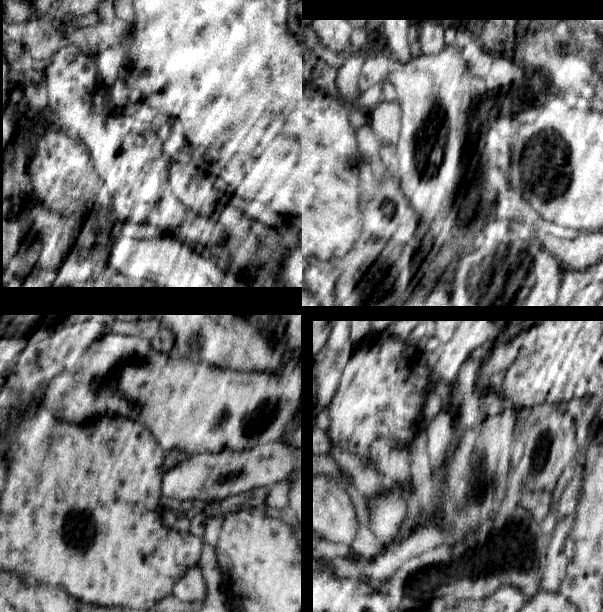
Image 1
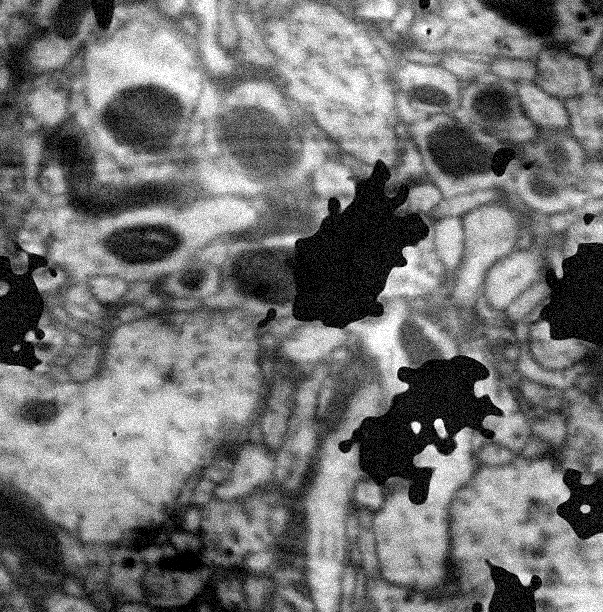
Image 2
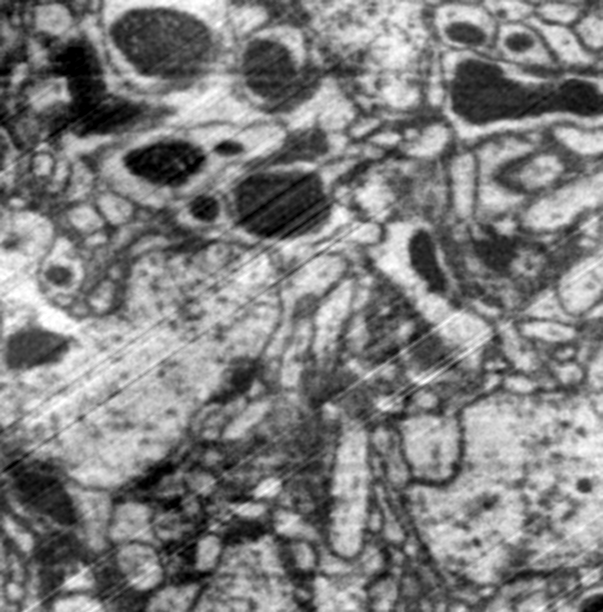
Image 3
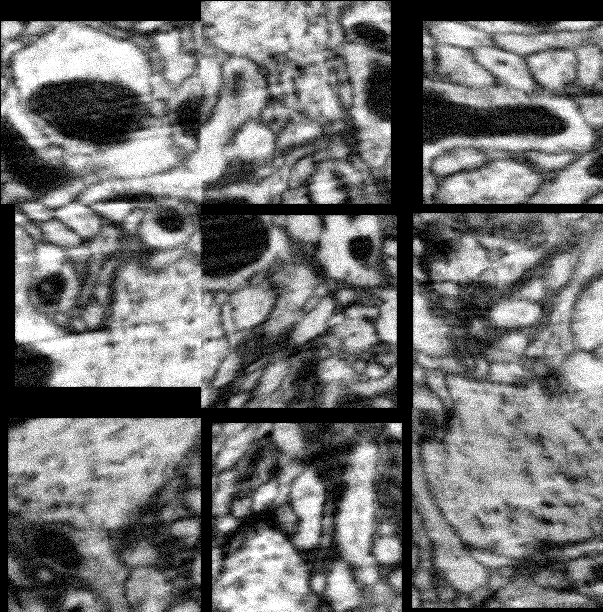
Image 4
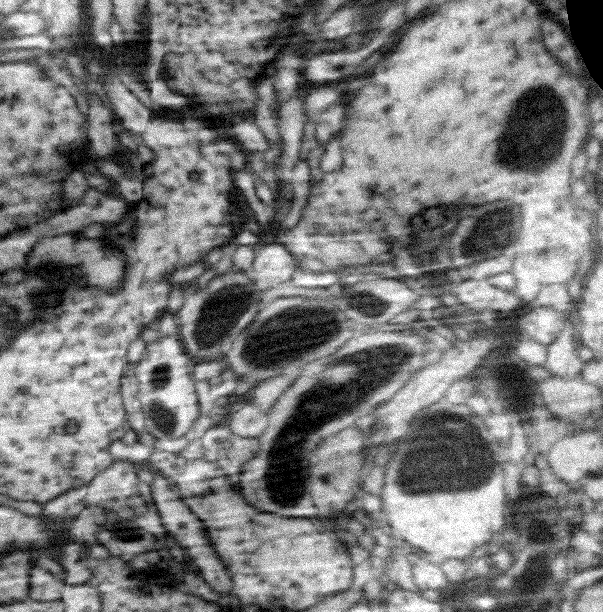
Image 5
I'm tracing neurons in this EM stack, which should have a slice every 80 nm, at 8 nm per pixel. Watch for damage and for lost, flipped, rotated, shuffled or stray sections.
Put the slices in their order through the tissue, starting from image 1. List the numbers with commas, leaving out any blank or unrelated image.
1, 2, 3, 4, 5

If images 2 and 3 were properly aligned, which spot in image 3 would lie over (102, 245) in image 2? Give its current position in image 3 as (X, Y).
(114, 160)

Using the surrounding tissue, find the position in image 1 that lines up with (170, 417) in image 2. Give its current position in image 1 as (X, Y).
(237, 109)

